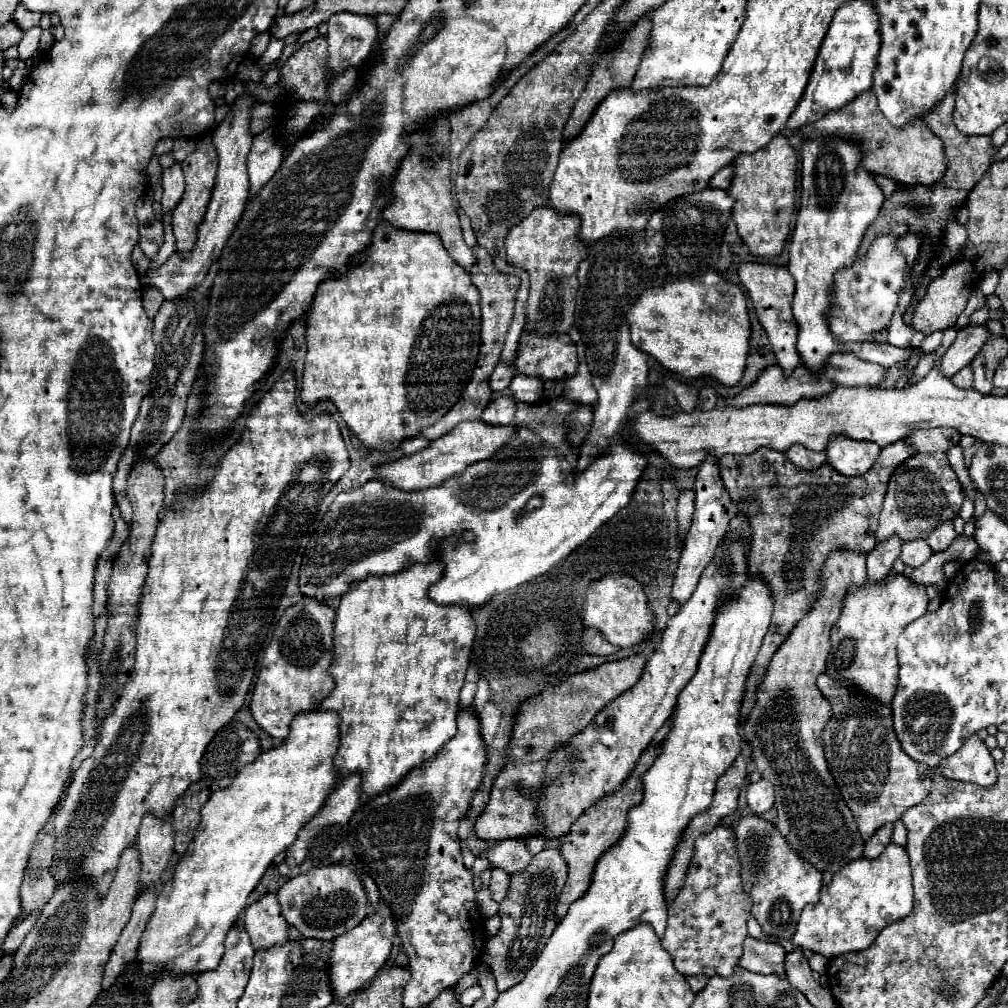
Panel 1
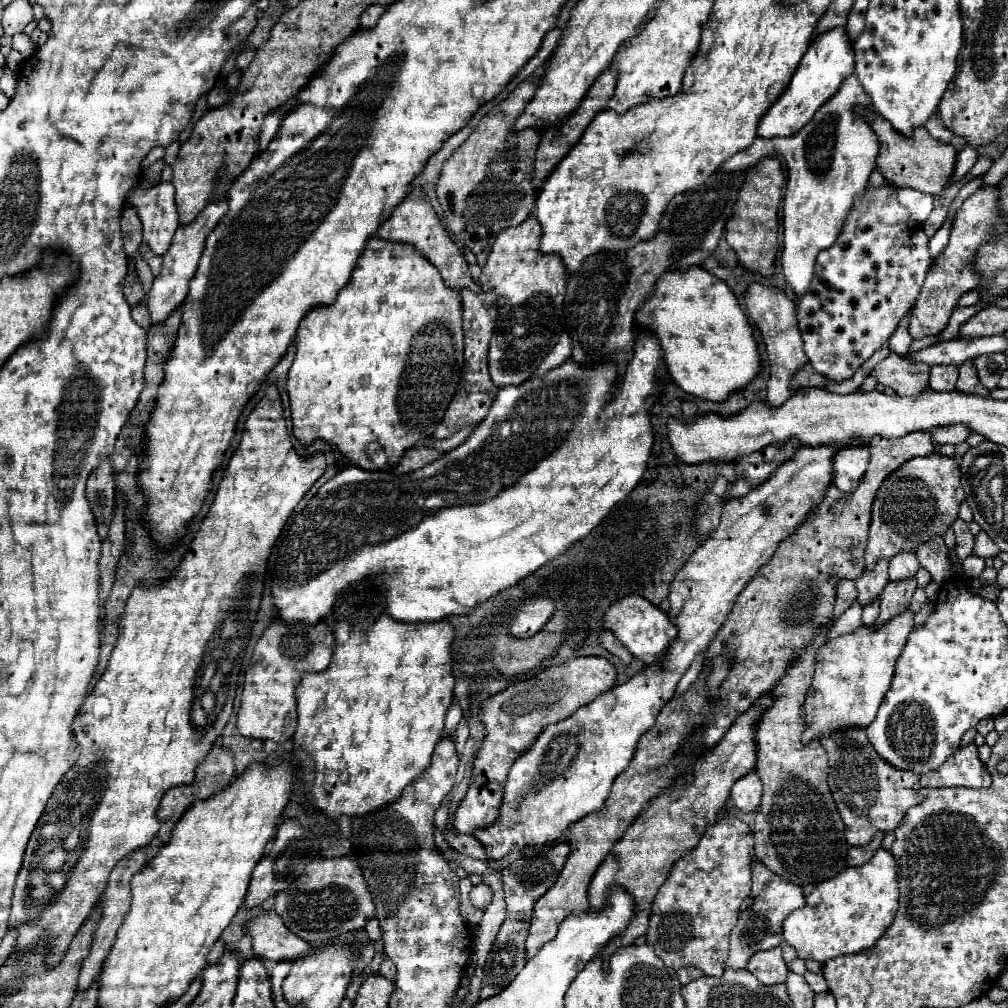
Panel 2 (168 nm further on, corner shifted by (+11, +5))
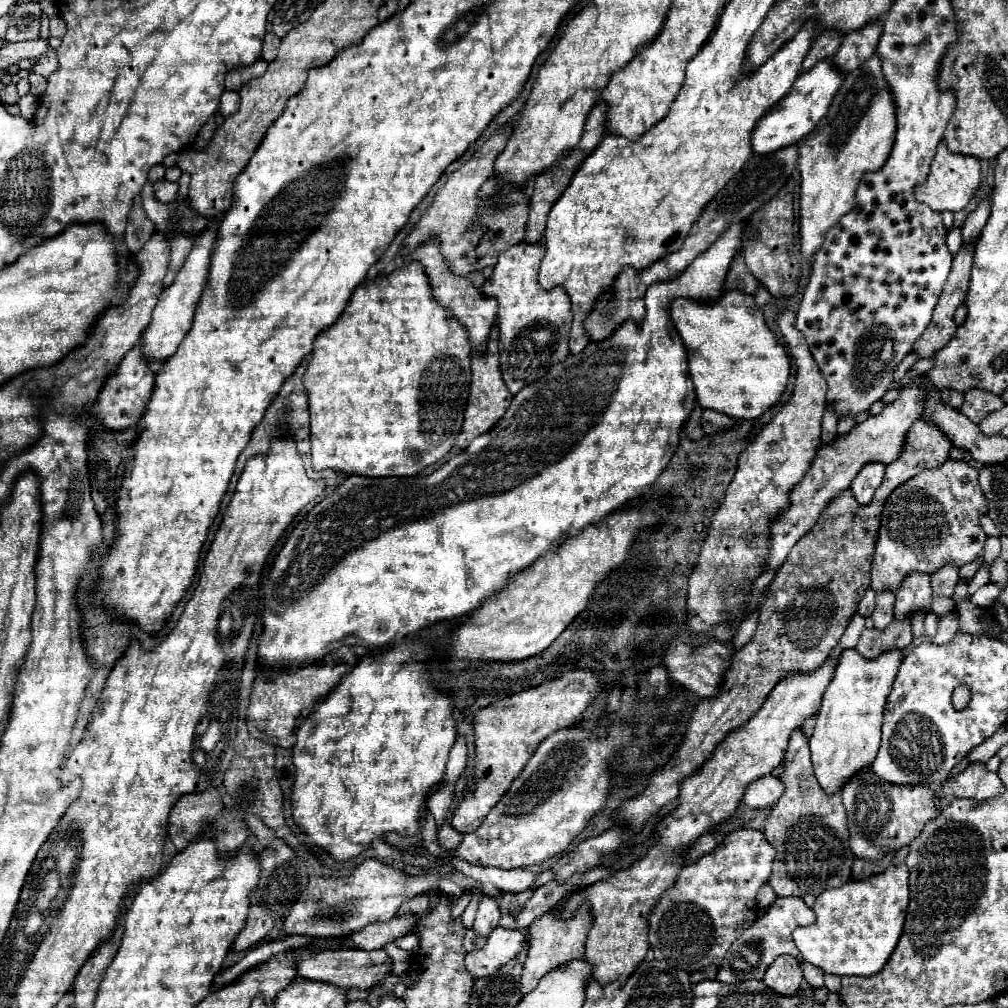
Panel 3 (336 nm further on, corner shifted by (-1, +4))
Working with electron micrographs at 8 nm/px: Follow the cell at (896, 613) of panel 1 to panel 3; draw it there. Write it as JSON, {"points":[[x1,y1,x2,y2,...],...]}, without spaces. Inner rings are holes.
{"points":[[843,650,833,680,825,688,815,732,809,740,811,760,819,786,827,794,839,792,853,774,869,768,881,742,881,720,887,696,901,666,901,650,883,652,877,660,865,660,857,650]]}

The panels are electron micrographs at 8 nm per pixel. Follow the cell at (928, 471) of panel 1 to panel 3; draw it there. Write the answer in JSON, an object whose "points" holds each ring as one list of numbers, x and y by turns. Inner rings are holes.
{"points":[[947,460,943,466,935,470,923,470,915,478,901,484,897,490,889,494,883,506,881,514,881,526,879,526,879,538,873,554,873,568,871,568,871,590,875,592,897,592,901,582,911,572,925,572,933,574,945,564,953,564,957,568,969,564,969,562,983,562,983,546,987,540,987,534,983,532,979,524,979,516,987,514,985,496,981,494,981,486,977,480,979,472,971,468,963,460]]}

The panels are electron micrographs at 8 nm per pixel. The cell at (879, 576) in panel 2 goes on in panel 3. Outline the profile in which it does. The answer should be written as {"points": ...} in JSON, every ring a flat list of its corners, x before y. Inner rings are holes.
{"points":[[893,592,877,594,877,606,875,606,873,616,871,616,877,630,885,630,885,626,889,626,889,622,893,620,893,602,895,602]]}

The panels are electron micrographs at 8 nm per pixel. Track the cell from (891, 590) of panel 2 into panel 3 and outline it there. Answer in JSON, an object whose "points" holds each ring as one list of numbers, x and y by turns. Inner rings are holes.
{"points":[[893,620,885,630,863,630,855,650,863,654,863,658,877,658,883,650,905,650,913,642,911,622,909,620]]}

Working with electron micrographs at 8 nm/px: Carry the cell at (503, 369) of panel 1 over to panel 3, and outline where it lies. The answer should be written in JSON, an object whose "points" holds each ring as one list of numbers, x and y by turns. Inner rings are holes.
{"points":[[543,242,539,244,517,244,509,246,509,250,499,254,499,260,495,264,493,276,485,282,483,294,493,296,499,302,497,312,497,328,499,328,499,360,501,360,501,374,511,394,517,394,517,390,537,382,537,378,545,376,545,372,557,364,563,362,569,354,567,342,569,342,569,330,571,330,571,300,563,288,543,290,539,288,537,274,539,274,539,262,545,254]]}

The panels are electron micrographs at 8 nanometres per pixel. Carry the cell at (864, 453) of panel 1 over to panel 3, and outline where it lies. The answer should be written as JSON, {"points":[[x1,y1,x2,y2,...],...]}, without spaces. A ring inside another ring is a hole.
{"points":[[867,464,867,466,861,468,861,472,851,482,851,490,853,490,859,504,869,504,871,502,875,490,883,482,883,474,885,474,883,464]]}

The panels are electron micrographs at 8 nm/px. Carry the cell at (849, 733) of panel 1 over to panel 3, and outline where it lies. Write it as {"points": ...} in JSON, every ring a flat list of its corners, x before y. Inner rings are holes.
{"points":[[871,768,861,770,853,776,843,788,843,804,847,810,847,828,849,828,849,846,857,858,879,860,887,852,897,852,903,846,909,846,925,824,937,818,937,798,935,792,927,786,893,786,881,782]]}

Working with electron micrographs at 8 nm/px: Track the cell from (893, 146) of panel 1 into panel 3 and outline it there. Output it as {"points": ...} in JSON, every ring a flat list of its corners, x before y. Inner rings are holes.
{"points":[[941,142,937,146,937,154,935,154,935,158,931,162,931,172,927,176,927,182,915,190,915,198,919,202,925,202,929,208,933,208,937,212,945,212,945,210,959,212,975,196,975,192,979,188,979,182,981,182,981,166,979,166,979,160,973,158,973,156,953,154]]}

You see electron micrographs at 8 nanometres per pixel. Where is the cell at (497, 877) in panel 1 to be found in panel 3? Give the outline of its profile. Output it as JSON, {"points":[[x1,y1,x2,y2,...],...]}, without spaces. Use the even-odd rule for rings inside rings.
{"points":[[485,896,479,902,479,910,477,910,477,918,475,918,473,930,479,936,489,936,491,930,499,924,499,918,501,918,501,912,499,912,497,898,495,896]]}

